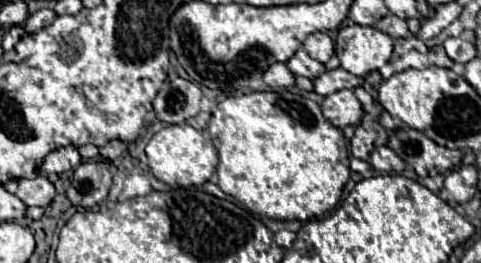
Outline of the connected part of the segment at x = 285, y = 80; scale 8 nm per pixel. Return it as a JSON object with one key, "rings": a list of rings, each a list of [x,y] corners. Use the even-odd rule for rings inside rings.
{"rings":[[[274,63],[274,67],[268,67],[268,69],[266,69],[266,75],[264,75],[264,81],[266,81],[266,85],[270,85],[272,89],[296,85],[294,73],[292,73],[284,63]]]}

